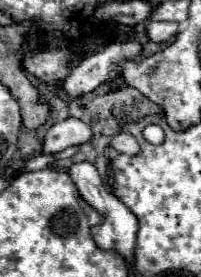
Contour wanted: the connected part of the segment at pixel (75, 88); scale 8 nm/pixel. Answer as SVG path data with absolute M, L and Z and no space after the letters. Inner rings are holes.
M132 41L132 43L110 43L110 45L106 45L104 51L82 59L70 71L70 75L64 79L62 89L72 97L86 95L86 93L94 91L98 85L102 85L104 81L118 77L120 75L120 63L124 59L134 59L136 55L140 55L140 51L142 51L142 47L136 41Z

